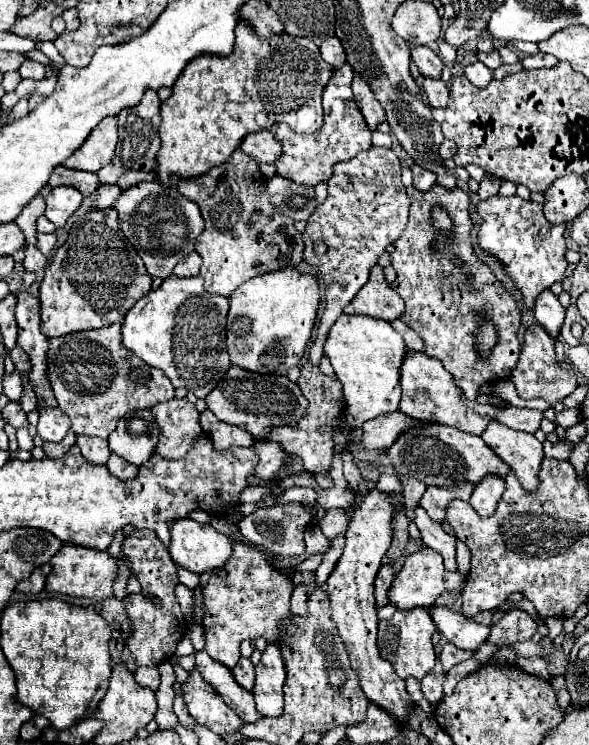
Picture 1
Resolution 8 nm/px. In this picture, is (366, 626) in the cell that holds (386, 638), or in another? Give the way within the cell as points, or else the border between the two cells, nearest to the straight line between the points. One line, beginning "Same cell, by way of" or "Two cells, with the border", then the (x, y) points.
Two cells, with the border (378, 619), (376, 643), (379, 654), (383, 660), (391, 663), (394, 671), (403, 680), (406, 680)

